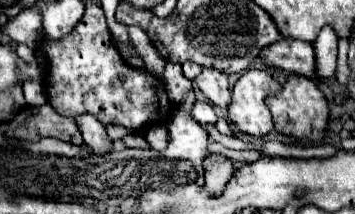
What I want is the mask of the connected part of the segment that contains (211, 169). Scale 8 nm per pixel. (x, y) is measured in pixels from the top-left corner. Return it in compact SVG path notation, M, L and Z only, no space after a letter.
M210 155L204 161L206 171L206 191L210 195L222 195L228 181L234 175L234 165L224 155Z

